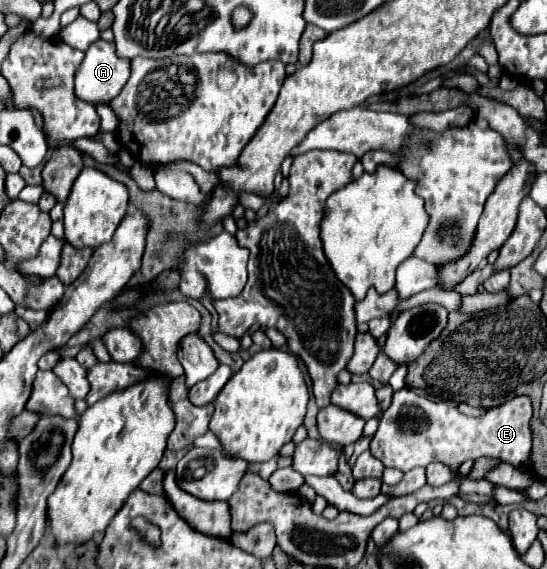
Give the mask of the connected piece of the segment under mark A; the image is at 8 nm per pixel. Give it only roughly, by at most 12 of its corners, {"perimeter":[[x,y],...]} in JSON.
{"perimeter":[[98,38],[74,74],[74,94],[90,104],[116,98],[130,60]]}

